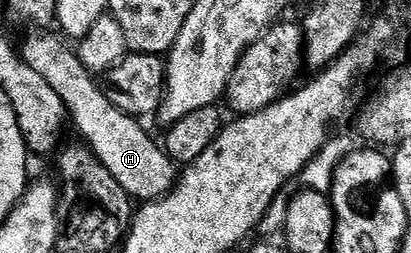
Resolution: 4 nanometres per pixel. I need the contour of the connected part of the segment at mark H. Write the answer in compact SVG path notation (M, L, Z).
M30 37L20 45L23 61L60 95L69 120L74 121L83 142L93 154L93 160L106 168L106 173L130 197L139 197L139 202L156 201L168 192L166 181L173 182L176 166L161 144L158 145L142 130L143 122L136 117L129 117L102 94L101 86L92 81L92 73L86 69L73 48L66 49L65 40L57 41L54 37Z

